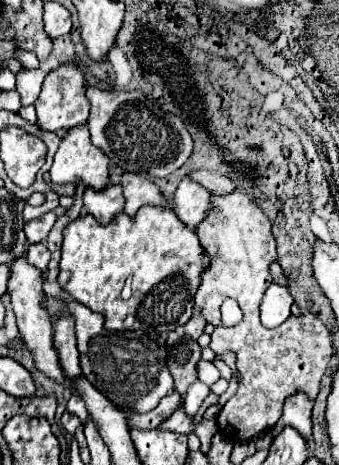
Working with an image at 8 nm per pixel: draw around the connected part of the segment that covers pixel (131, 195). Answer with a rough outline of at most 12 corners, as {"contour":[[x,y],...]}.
{"contour":[[123,173],[125,213],[161,203],[159,187],[137,173]]}

